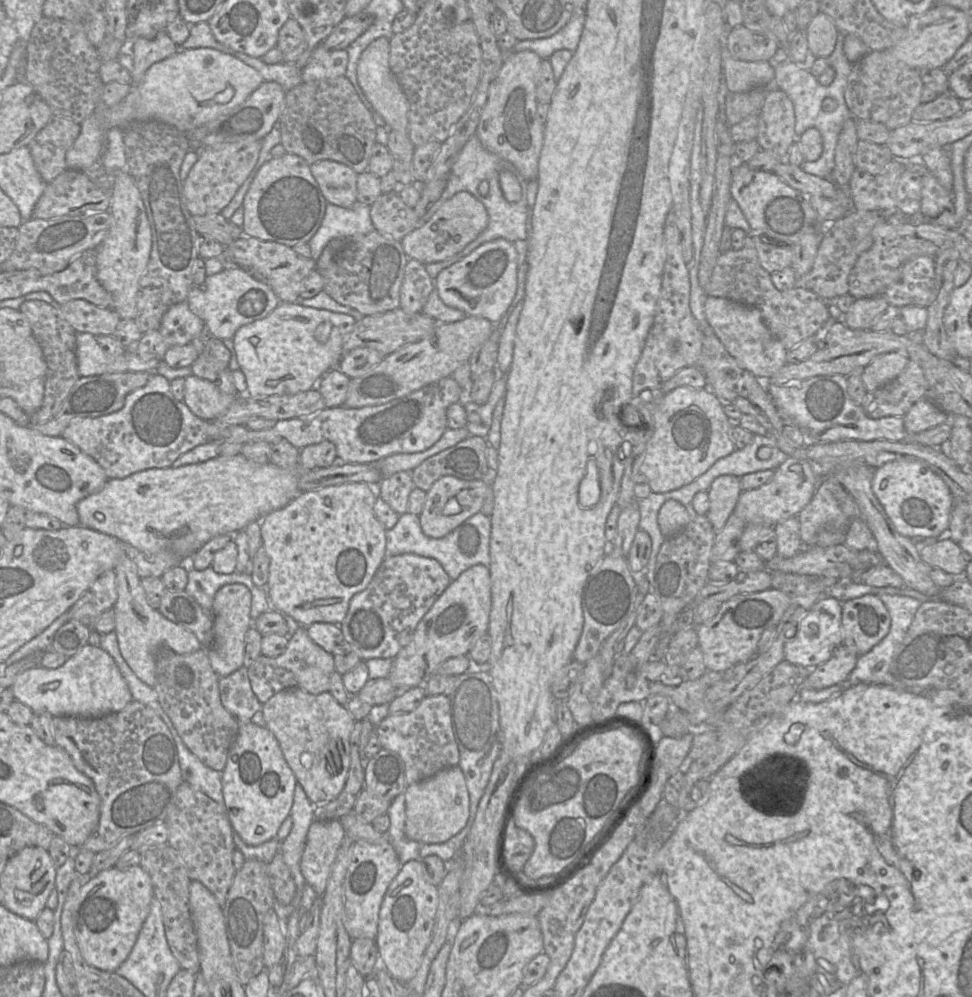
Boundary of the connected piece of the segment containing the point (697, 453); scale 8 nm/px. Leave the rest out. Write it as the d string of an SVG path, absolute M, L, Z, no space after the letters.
M680 386L664 394L653 415L653 434L640 465L654 493L666 493L693 482L718 459L737 448L732 440L733 422L723 411L723 401L708 388Z

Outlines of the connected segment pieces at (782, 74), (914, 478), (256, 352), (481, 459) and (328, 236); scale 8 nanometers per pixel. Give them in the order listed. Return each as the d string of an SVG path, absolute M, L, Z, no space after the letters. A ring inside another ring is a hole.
M839 32L836 46L832 54L827 58L829 66L835 71L835 77L831 84L821 85L816 77L809 70L801 68L797 63L788 59L788 61L780 63L775 70L775 84L782 90L792 101L795 114L795 134L799 137L806 129L816 128L821 135L823 150L820 157L812 162L804 161L800 167L808 173L821 178L830 178L830 174L834 167L834 153L838 142L838 137L842 130L844 122L854 117L848 109L844 93L847 87L848 76L852 70L852 63L848 61L843 51L844 34ZM825 98L832 98L836 101L836 108L832 112L825 112L822 108L822 101Z
M894 460L874 470L872 491L897 532L913 540L937 538L948 529L953 495L928 466L913 460Z
M280 302L267 317L239 328L232 340L239 368L246 378L248 394L251 397L293 395L316 387L321 377L339 364L343 357L344 337L353 329L355 322L356 320L347 314ZM325 322L332 325L332 330L325 341L317 340L315 329Z
M470 435L458 444L425 459L410 472L414 487L427 492L443 476L455 476L462 480L483 479L489 469L487 448L485 438Z
M327 202L321 225L308 242L311 258L316 262L325 246L334 239L349 239L373 230L370 205L356 203L344 208Z

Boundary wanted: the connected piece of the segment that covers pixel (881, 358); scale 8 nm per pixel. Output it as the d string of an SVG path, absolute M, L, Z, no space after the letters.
M890 352L875 356L864 368L862 380L867 392L872 392L895 379L906 367L908 358L902 353Z

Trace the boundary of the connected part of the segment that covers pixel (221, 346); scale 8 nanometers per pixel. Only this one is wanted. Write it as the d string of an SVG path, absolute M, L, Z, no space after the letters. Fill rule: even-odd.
M216 337L206 340L204 350L191 365L192 375L216 382L219 374L228 369L231 353L223 341Z

